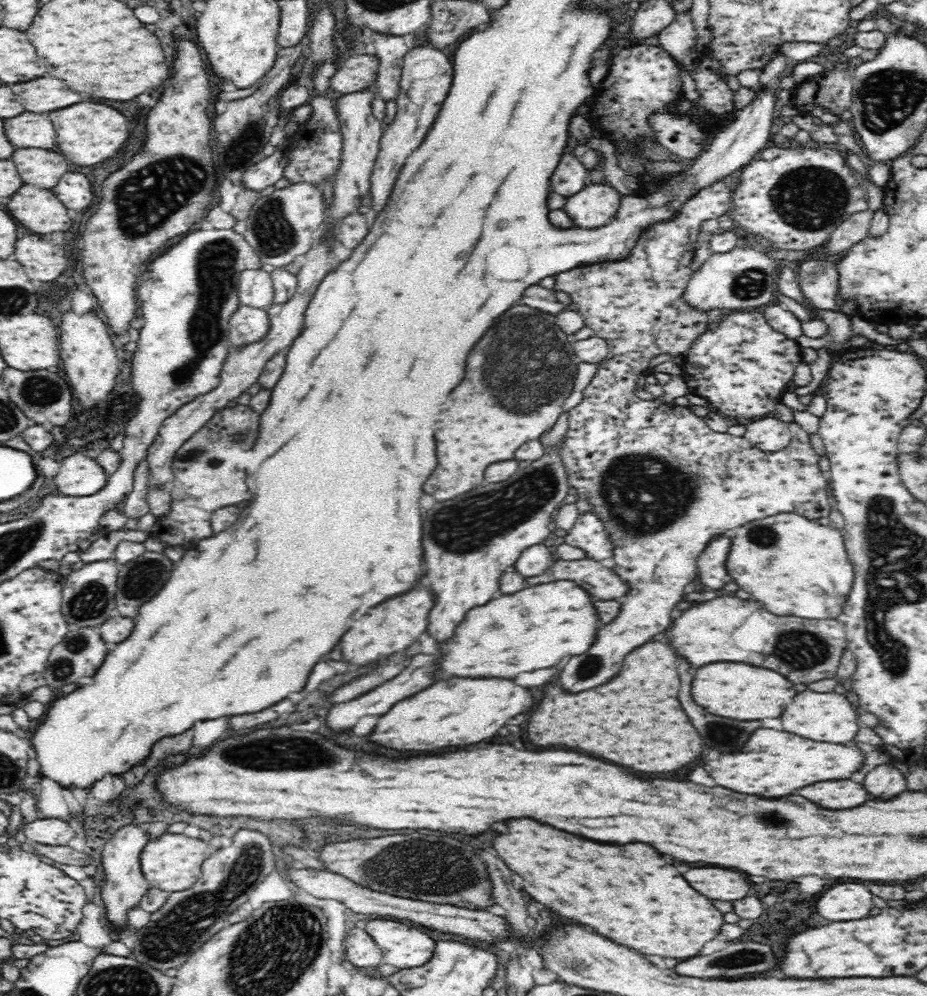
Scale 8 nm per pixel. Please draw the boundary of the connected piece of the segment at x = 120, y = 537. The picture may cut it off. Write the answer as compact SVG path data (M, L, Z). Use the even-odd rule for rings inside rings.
M118 529L106 532L96 539L84 552L79 553L84 563L98 562L104 559L114 559L118 544L124 541L144 543L147 534L139 529Z

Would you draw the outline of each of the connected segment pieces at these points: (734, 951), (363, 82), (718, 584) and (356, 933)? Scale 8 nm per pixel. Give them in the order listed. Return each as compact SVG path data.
M740 940L708 956L688 958L672 970L680 976L694 978L732 978L750 972L766 972L774 968L774 964L776 956L770 946L754 940Z
M352 55L329 78L329 87L336 94L348 94L362 90L376 82L377 57L375 55Z
M731 532L717 534L711 538L697 558L697 572L702 584L708 588L722 590L726 582L732 581L726 570L726 560L732 546L731 540Z
M350 926L346 931L344 950L347 960L360 967L380 966L383 955L366 929Z

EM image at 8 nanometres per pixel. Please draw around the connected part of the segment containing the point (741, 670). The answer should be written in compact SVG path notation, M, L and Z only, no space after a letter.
M716 662L708 666L700 666L694 676L692 684L694 700L706 710L716 716L734 718L734 720L762 720L762 718L778 718L786 704L792 702L796 696L794 684L784 676L764 670L758 666L738 664L738 662Z

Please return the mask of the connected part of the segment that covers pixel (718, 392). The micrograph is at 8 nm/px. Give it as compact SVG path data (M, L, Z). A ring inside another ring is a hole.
M724 312L722 322L708 324L705 334L682 358L682 377L690 392L712 402L722 416L764 417L775 410L784 386L801 363L799 350L795 340L768 326L763 313Z

